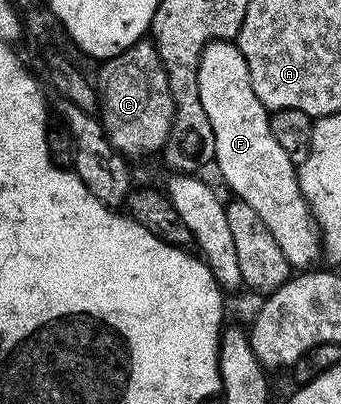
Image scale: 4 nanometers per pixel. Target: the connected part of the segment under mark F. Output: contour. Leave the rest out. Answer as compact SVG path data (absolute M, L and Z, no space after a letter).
M212 41L205 47L199 61L198 89L199 101L214 132L216 168L218 167L223 179L235 192L233 194L258 212L258 217L269 227L274 239L278 240L282 253L292 267L298 271L311 268L317 262L315 260L320 259L322 255L322 242L316 219L301 193L299 172L295 164L270 131L269 110L258 99L258 95L254 94L250 84L249 67L246 66L245 57L235 42Z

